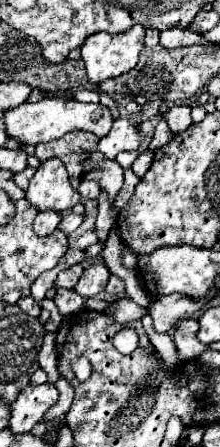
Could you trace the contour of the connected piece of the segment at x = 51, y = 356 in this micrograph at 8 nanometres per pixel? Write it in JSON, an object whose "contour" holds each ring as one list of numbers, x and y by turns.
{"contour":[[45,334,43,340,43,348,39,352,39,364,47,374,47,382,55,384,59,380,59,372,57,372,57,352,55,352,55,334]]}

